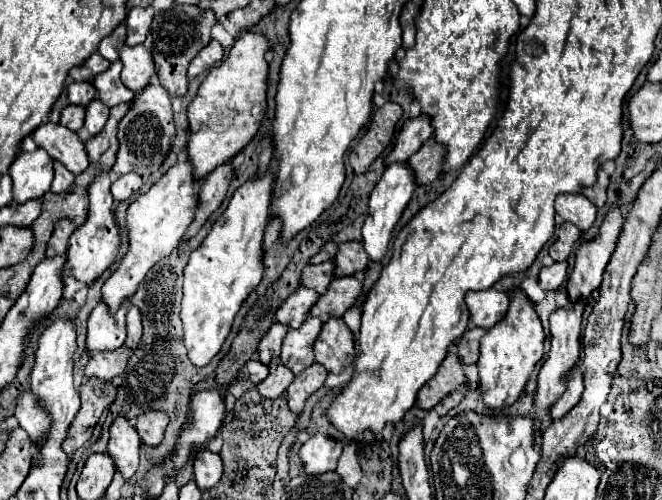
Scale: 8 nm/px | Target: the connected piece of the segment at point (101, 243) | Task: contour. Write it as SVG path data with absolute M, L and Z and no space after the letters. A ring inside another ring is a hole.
M103 171L97 175L93 185L89 187L89 217L85 225L77 227L75 233L69 239L69 251L65 267L61 269L63 279L63 299L73 299L73 295L93 283L115 259L117 247L119 247L119 229L115 225L115 217L111 213L113 197L111 197L111 175L109 171Z

